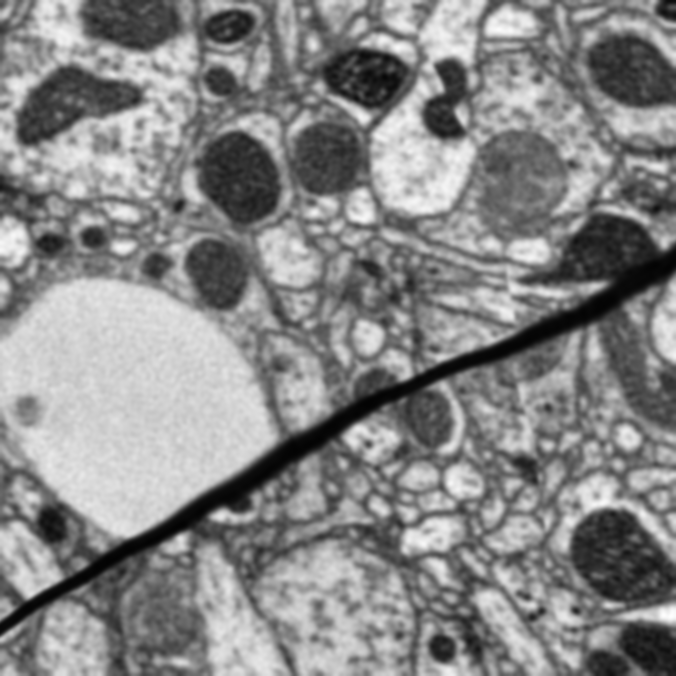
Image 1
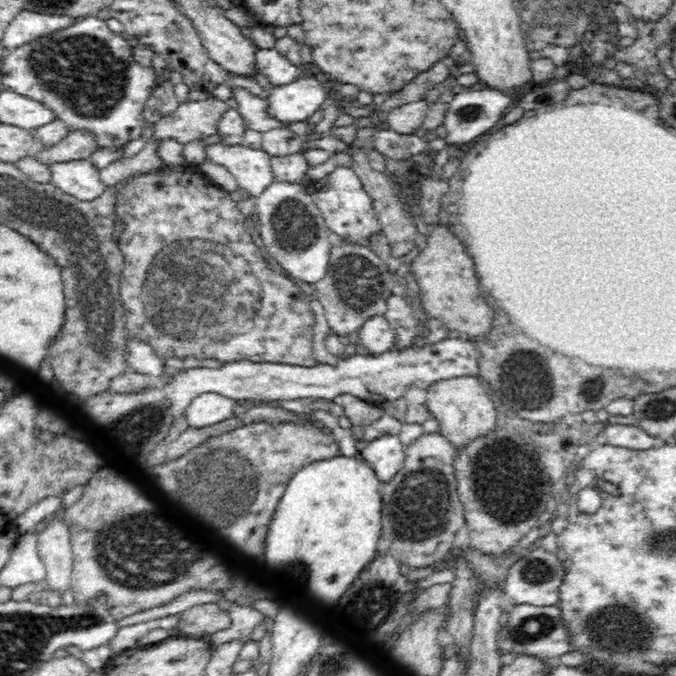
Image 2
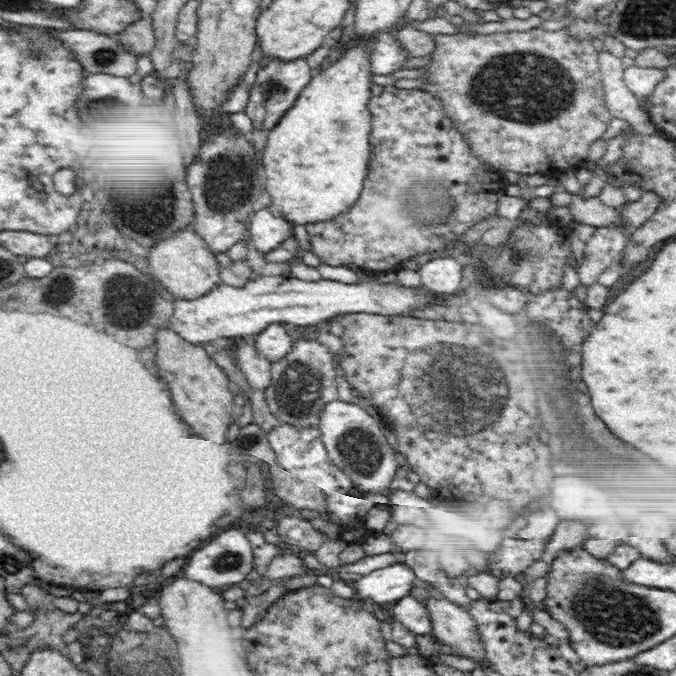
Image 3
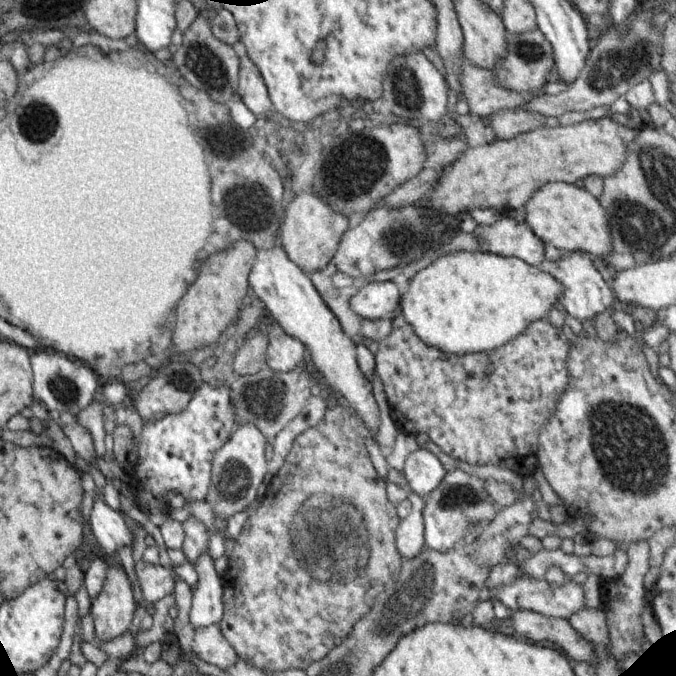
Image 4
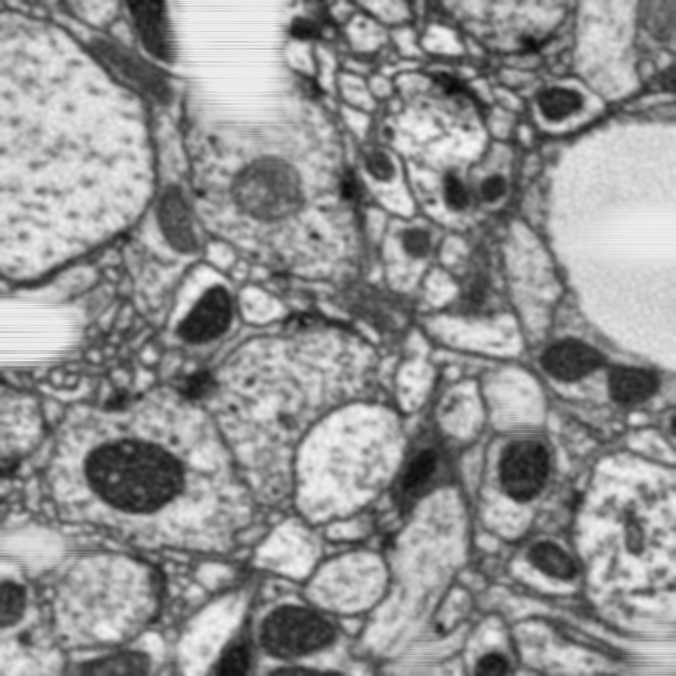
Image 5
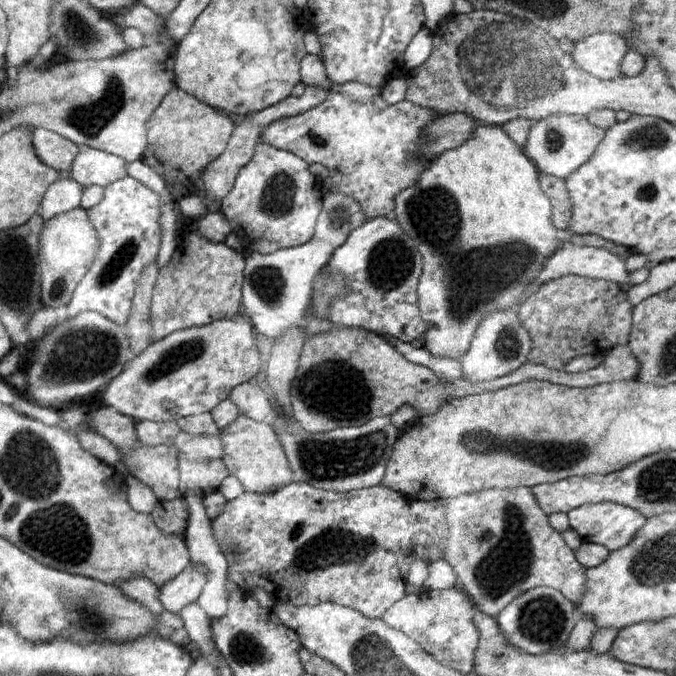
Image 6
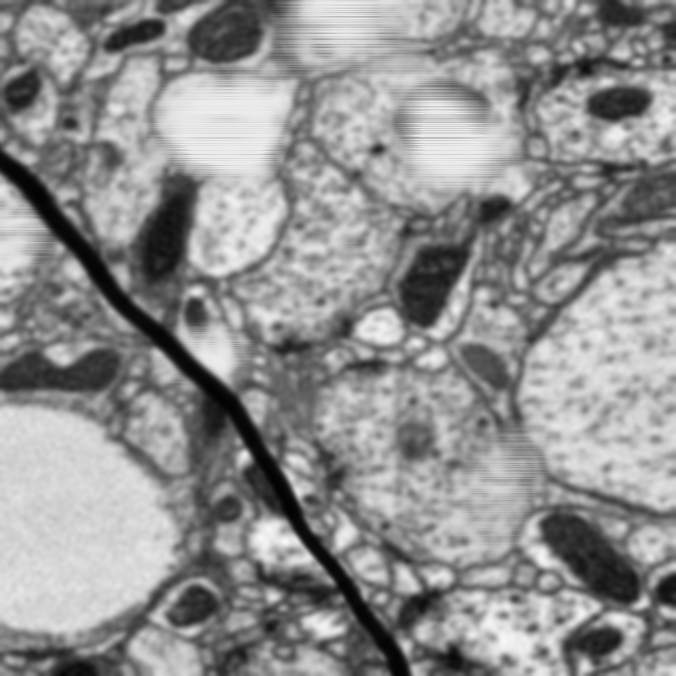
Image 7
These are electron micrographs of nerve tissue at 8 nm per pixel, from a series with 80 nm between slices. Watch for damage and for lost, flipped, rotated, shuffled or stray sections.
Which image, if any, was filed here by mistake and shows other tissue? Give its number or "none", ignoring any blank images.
6

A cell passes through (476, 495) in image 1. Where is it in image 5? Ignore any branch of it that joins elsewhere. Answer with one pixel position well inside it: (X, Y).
(298, 52)

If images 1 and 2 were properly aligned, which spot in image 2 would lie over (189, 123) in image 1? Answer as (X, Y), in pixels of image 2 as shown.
(562, 528)

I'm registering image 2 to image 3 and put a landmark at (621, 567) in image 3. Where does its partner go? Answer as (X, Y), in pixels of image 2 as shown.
(66, 115)

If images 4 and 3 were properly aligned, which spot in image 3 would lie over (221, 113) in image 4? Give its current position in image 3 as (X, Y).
(31, 284)

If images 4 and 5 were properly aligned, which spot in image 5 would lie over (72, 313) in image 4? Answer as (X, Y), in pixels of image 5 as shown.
(611, 160)

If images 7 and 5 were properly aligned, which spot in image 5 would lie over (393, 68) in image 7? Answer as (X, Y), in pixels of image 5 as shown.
(163, 537)

